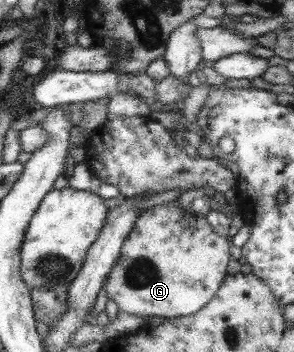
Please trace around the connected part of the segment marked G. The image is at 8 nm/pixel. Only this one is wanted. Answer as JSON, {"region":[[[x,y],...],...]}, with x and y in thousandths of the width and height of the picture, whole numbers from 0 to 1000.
{"region":[[[599,568],[514,585],[473,605],[442,668],[418,685],[401,739],[364,776],[354,832],[415,889],[483,903],[558,898],[558,906],[653,895],[731,841],[772,784],[769,747],[782,736],[776,702],[782,690],[707,645],[694,614],[619,597]]]}

